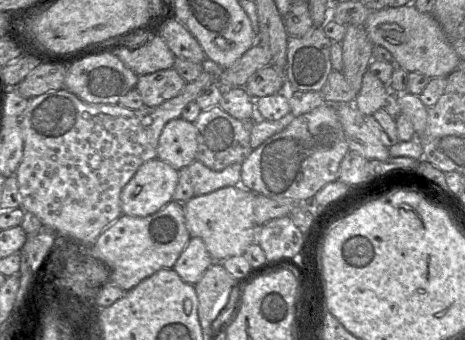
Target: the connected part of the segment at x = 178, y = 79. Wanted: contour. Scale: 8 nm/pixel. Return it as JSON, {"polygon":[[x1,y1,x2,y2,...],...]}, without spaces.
{"polygon":[[173,68,139,75,136,89,145,106,158,106,177,96,186,81]]}

